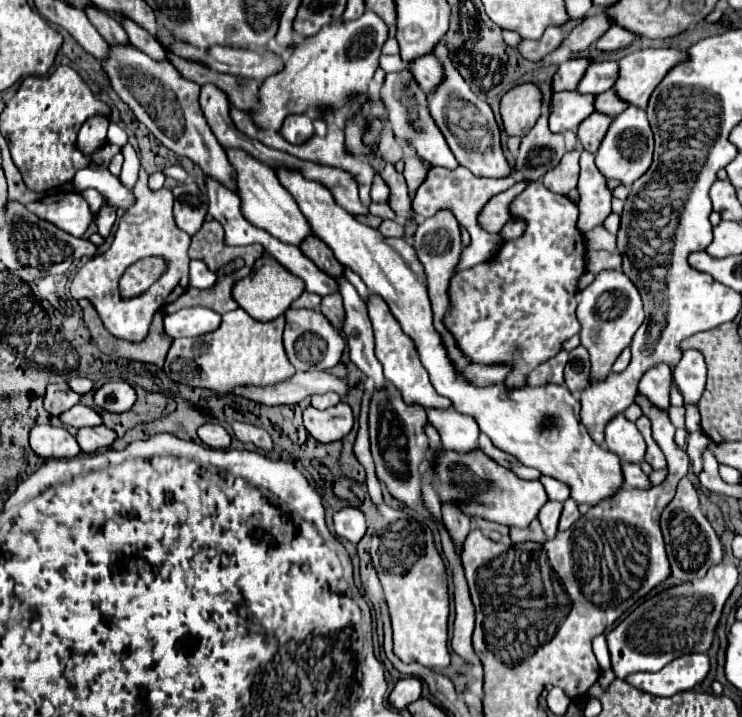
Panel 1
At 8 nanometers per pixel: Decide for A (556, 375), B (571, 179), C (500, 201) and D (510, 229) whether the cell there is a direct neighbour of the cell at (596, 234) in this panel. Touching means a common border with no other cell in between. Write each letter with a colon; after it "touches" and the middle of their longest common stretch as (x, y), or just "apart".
A: apart
B: apart
C: apart
D: apart

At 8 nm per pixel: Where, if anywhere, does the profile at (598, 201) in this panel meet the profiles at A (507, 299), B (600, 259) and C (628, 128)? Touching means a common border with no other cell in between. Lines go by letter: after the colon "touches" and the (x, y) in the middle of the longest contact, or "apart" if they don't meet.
A: touches (577, 221)
B: apart
C: touches (598, 168)

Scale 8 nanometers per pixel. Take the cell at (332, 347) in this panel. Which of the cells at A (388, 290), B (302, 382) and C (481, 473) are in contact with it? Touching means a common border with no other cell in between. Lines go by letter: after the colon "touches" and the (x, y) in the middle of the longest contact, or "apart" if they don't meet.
A: apart
B: touches (303, 371)
C: apart

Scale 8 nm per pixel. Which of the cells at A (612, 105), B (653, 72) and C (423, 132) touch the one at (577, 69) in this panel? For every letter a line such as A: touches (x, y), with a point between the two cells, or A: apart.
A: apart
B: apart
C: apart

